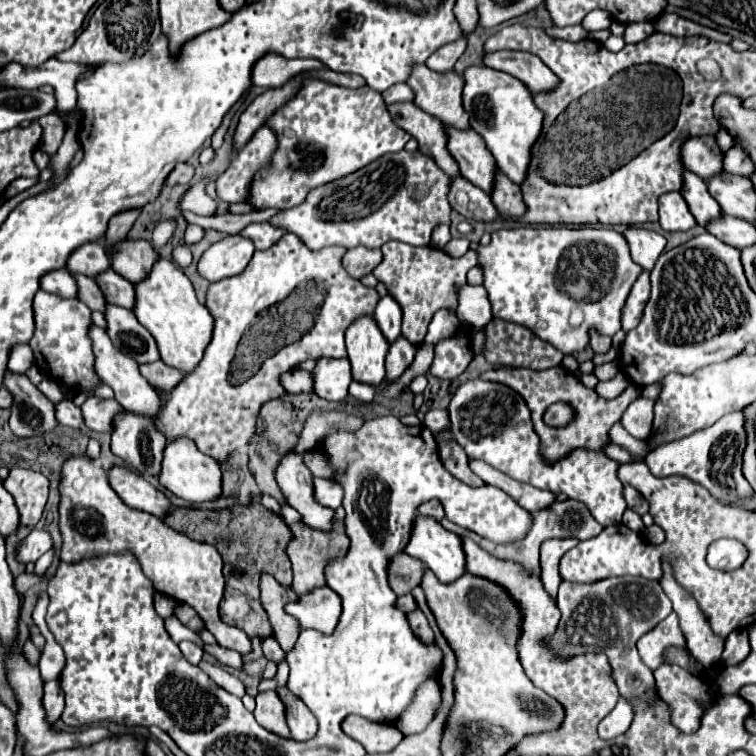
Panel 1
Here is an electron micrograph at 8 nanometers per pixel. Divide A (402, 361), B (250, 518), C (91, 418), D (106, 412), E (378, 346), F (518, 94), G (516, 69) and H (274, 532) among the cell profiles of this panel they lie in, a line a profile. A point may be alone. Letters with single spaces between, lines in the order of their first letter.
A
B H
C D
E
F
G

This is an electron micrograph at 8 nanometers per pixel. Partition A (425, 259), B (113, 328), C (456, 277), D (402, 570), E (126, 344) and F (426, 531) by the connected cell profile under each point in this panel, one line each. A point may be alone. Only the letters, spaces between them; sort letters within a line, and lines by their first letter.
A C
B E
D
F

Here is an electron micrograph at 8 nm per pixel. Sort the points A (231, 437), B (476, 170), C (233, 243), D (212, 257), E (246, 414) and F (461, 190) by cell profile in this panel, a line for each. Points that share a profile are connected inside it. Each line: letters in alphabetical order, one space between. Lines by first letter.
A E
B
C D
F

